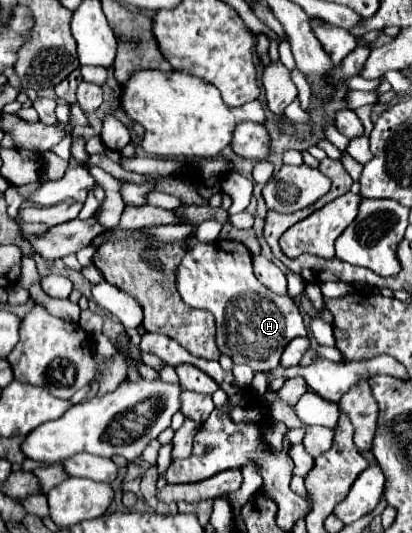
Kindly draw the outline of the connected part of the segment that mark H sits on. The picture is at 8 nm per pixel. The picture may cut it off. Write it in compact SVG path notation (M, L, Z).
M192 238L190 250L184 256L180 270L176 270L176 280L178 280L178 292L188 306L210 310L216 316L218 348L222 354L228 354L234 360L234 364L248 364L254 372L272 372L274 368L278 368L280 354L284 352L286 344L298 336L306 336L306 326L302 322L302 316L294 300L288 294L284 296L274 294L256 280L252 272L252 254L240 242L216 240L204 244Z

